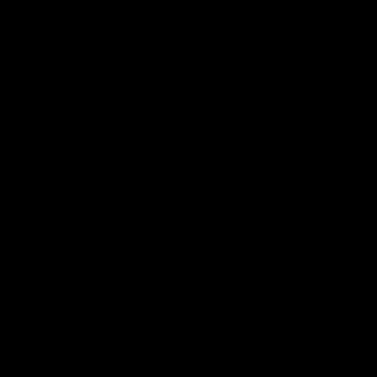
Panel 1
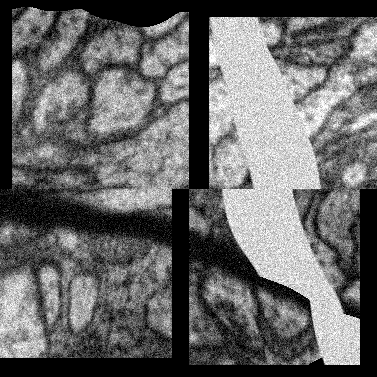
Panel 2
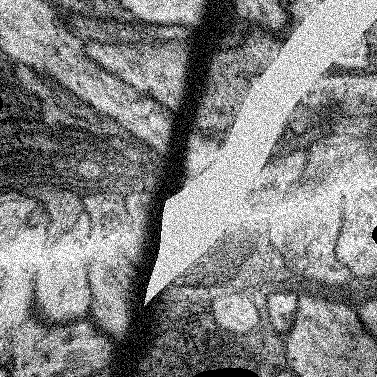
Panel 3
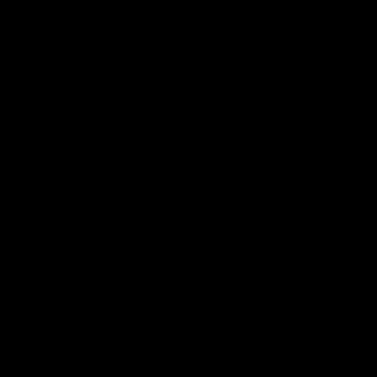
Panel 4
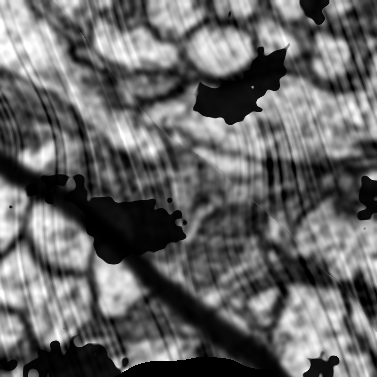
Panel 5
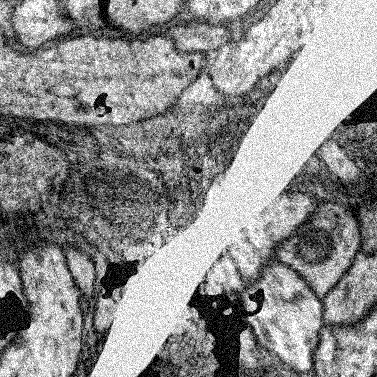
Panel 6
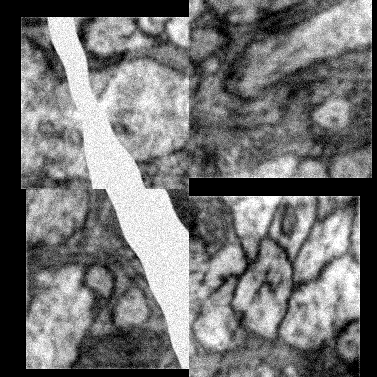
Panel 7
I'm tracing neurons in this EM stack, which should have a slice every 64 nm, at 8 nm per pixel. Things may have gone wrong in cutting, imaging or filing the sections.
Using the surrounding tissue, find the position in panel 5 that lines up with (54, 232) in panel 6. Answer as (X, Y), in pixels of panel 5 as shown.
(278, 268)

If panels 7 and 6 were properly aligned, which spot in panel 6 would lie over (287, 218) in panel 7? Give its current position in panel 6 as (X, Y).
(317, 242)

